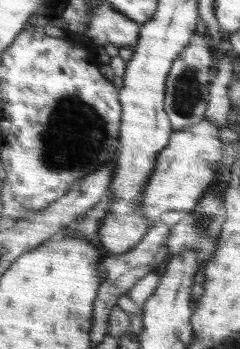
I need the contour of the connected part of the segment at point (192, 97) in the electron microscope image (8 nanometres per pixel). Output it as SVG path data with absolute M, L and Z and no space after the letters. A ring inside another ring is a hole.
M196 31L193 32L189 44L173 61L167 75L164 94L164 110L169 117L173 131L189 128L203 119L210 99L210 86L213 78L209 71L214 59L214 52L207 43L205 35Z

